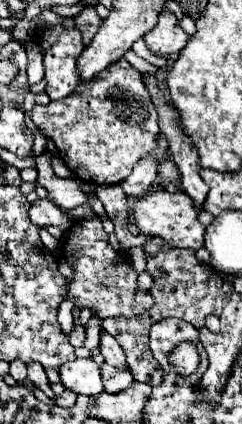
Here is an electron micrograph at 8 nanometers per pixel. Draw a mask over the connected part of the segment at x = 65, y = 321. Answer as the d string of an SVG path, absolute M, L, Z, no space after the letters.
M64 299L60 305L57 319L61 326L62 331L69 335L73 327L73 315L72 310L74 308L74 303L72 300Z

